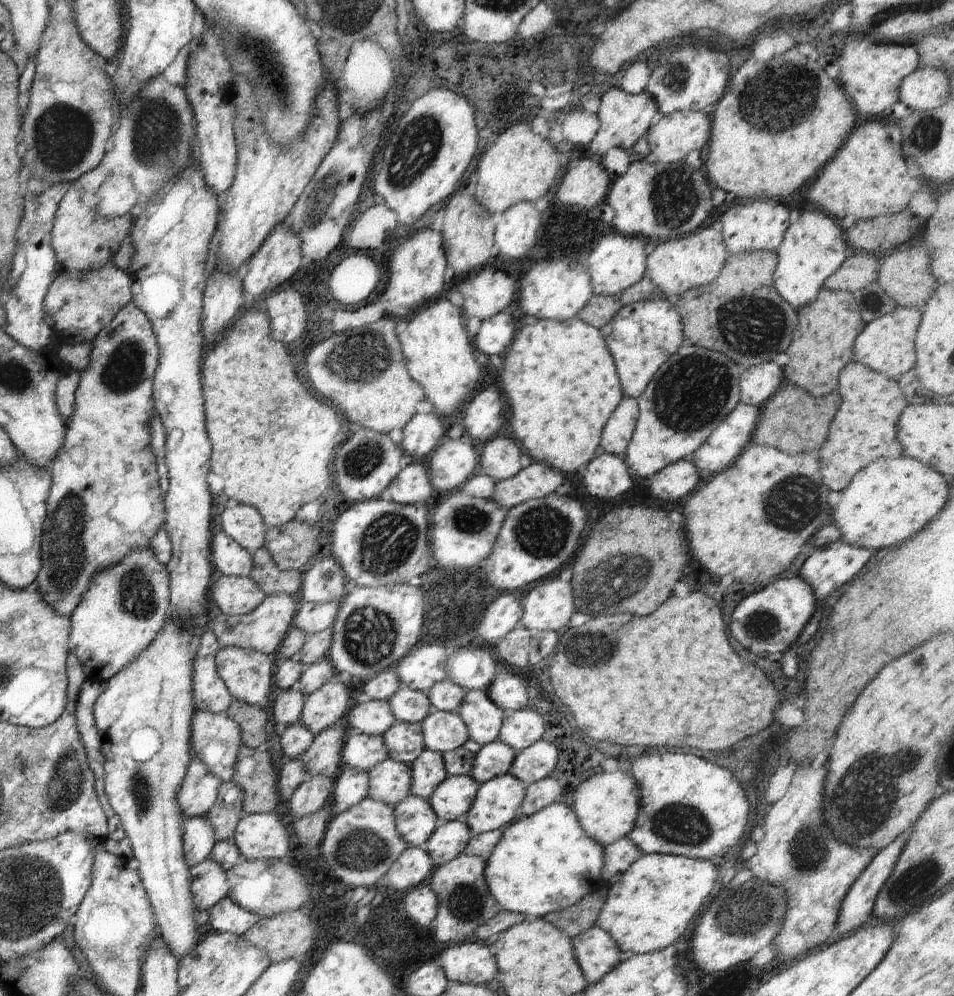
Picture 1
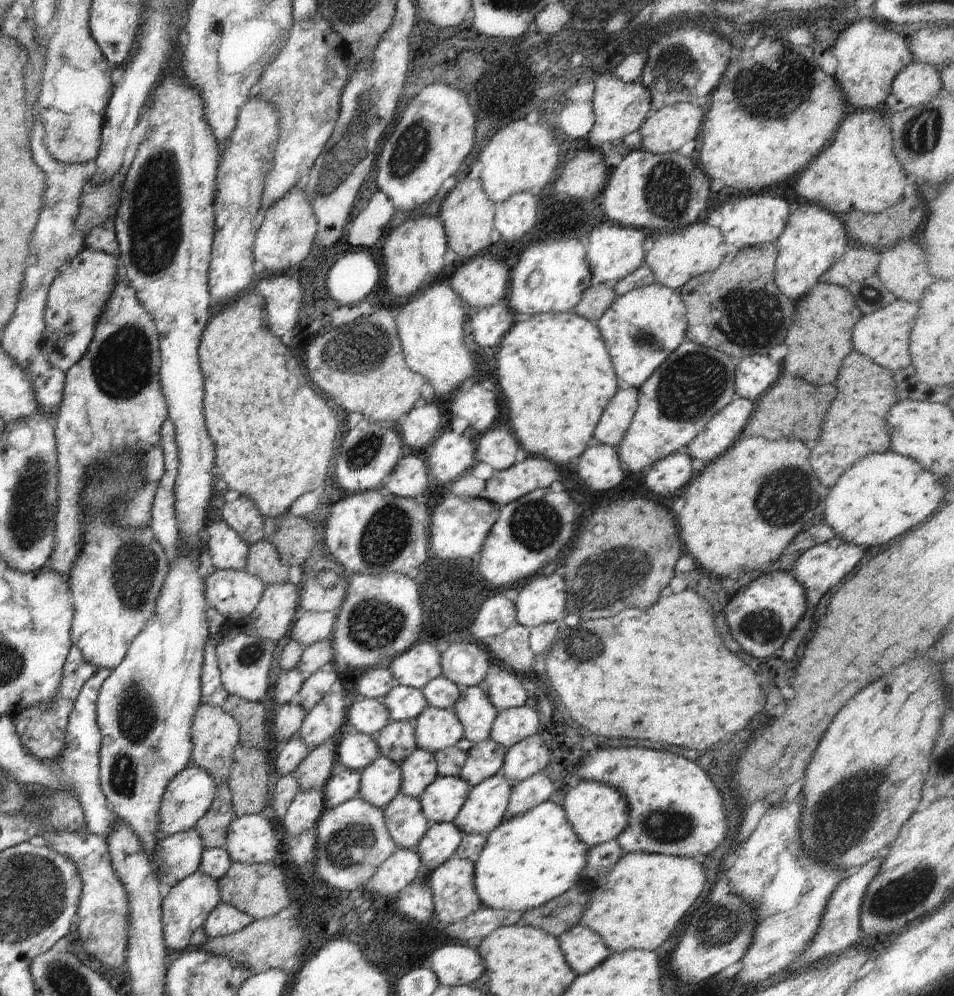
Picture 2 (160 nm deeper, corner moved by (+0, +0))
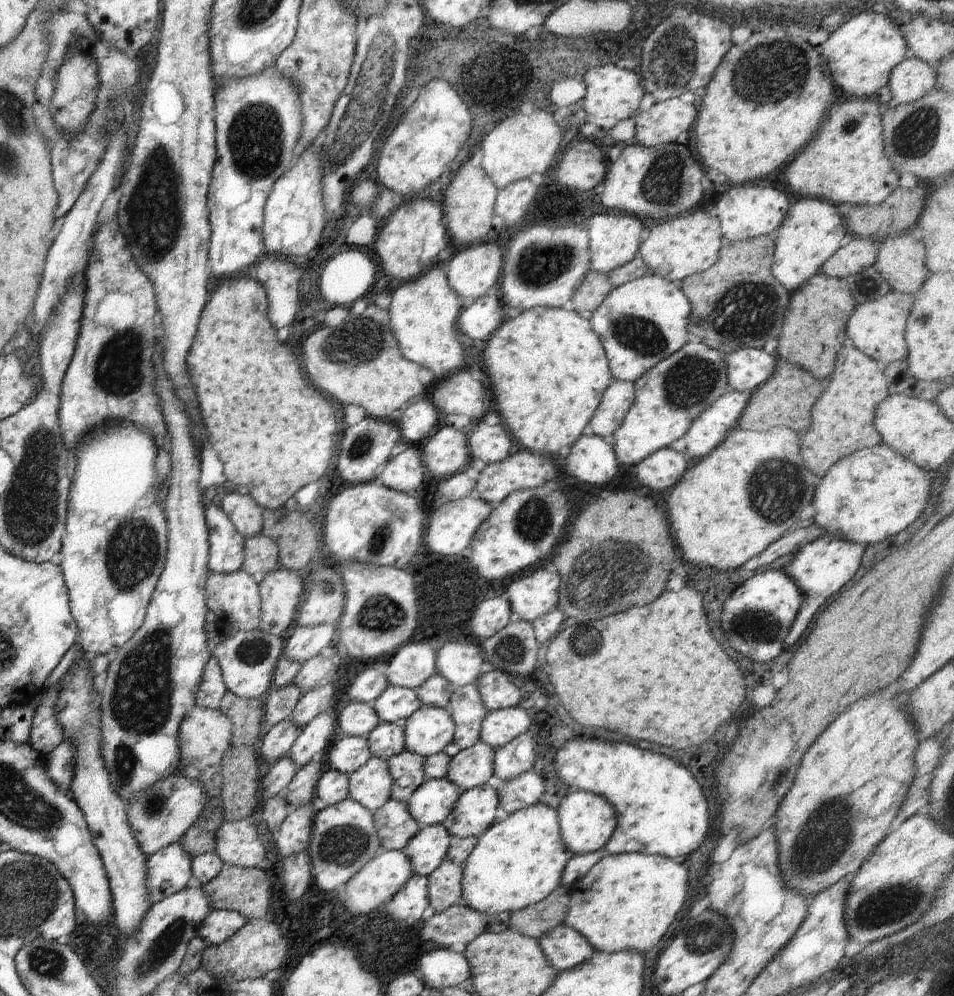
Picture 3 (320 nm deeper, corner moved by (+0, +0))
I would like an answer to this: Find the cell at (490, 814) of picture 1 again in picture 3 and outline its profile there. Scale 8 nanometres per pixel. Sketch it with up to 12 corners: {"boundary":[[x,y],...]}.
{"boundary":[[497,790],[460,792],[441,824],[457,838],[480,836],[496,820]]}

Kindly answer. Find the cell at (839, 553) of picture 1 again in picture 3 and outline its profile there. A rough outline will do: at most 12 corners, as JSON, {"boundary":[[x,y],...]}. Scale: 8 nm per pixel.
{"boundary":[[828,533],[785,573],[804,602],[786,636],[800,642],[820,606],[854,578],[865,545]]}

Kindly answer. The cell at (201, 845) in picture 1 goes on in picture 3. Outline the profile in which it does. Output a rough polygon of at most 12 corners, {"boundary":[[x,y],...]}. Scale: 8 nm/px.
{"boundary":[[174,843],[147,858],[149,903],[193,883],[191,856]]}

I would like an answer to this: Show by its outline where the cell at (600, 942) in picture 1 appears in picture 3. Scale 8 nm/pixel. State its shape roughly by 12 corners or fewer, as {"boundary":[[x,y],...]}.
{"boundary":[[564,924],[537,941],[558,972],[577,967],[596,952]]}

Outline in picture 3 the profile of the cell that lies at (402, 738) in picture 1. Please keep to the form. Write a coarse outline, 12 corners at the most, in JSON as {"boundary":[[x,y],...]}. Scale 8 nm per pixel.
{"boundary":[[380,723],[364,738],[372,757],[405,749],[401,723]]}

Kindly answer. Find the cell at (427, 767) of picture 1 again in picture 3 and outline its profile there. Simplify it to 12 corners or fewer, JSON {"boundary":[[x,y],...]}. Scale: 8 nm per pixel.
{"boundary":[[404,749],[387,758],[390,799],[406,803],[426,778],[425,756]]}

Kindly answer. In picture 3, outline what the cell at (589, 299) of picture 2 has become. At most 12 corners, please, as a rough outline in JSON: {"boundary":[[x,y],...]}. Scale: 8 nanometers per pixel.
{"boundary":[[590,269],[561,307],[588,316],[613,289],[606,273]]}

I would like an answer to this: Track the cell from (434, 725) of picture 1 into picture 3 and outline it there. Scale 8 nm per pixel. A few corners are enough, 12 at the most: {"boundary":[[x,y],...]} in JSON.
{"boundary":[[421,705],[401,723],[405,749],[430,756],[452,743],[447,709]]}

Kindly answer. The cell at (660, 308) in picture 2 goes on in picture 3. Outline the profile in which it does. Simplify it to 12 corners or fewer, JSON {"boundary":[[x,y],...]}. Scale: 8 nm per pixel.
{"boundary":[[652,273],[587,317],[634,382],[690,342],[691,304]]}

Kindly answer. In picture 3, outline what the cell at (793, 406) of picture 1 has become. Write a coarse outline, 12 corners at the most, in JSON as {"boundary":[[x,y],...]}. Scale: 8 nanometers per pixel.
{"boundary":[[776,358],[737,426],[801,434],[830,378]]}

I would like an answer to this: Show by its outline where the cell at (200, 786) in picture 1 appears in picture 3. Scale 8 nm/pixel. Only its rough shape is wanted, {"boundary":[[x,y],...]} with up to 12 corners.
{"boundary":[[172,773],[126,802],[148,858],[178,843],[208,796]]}

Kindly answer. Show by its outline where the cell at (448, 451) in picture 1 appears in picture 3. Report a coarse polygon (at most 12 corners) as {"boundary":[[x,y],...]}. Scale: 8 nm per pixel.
{"boundary":[[438,426],[423,465],[436,480],[464,472],[466,435]]}

